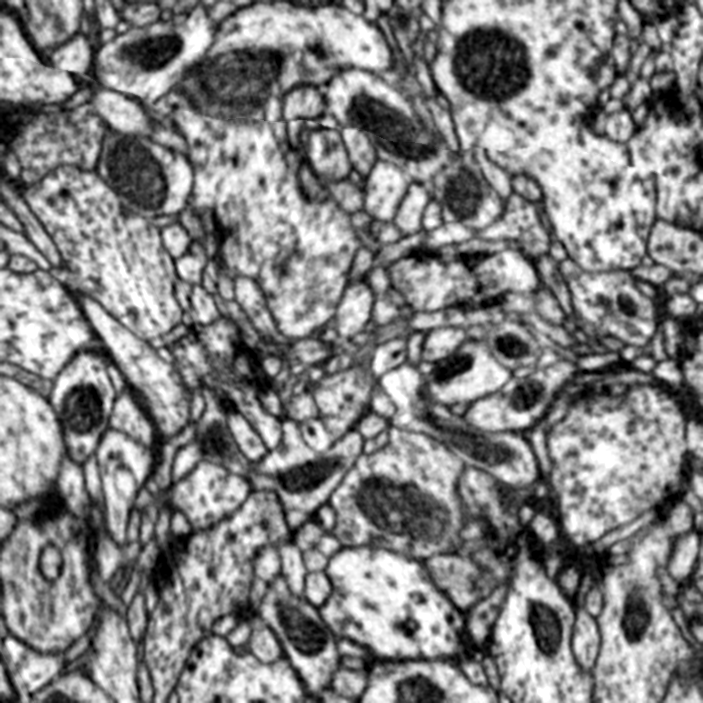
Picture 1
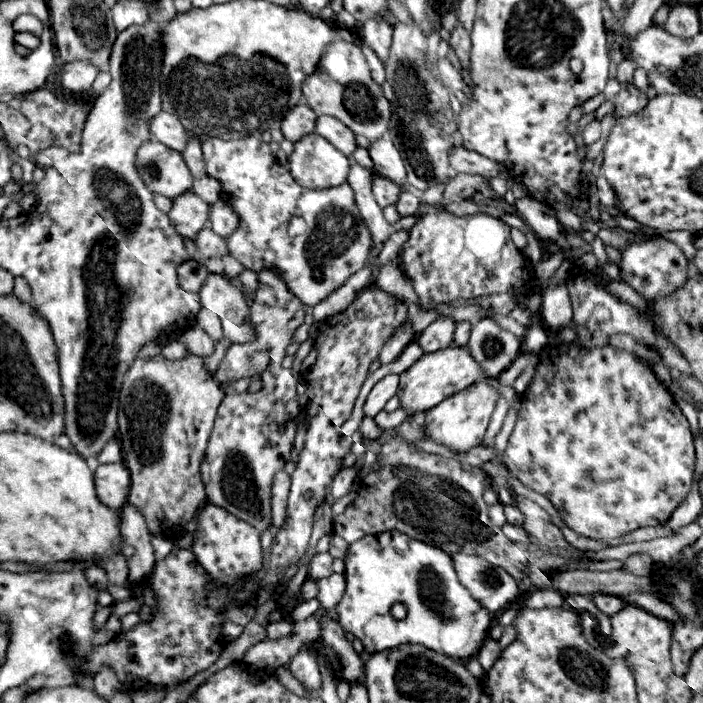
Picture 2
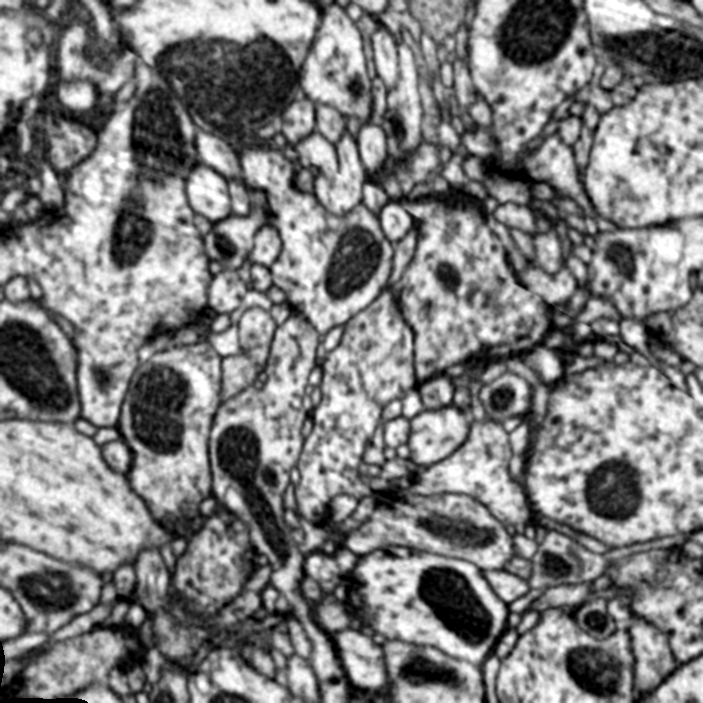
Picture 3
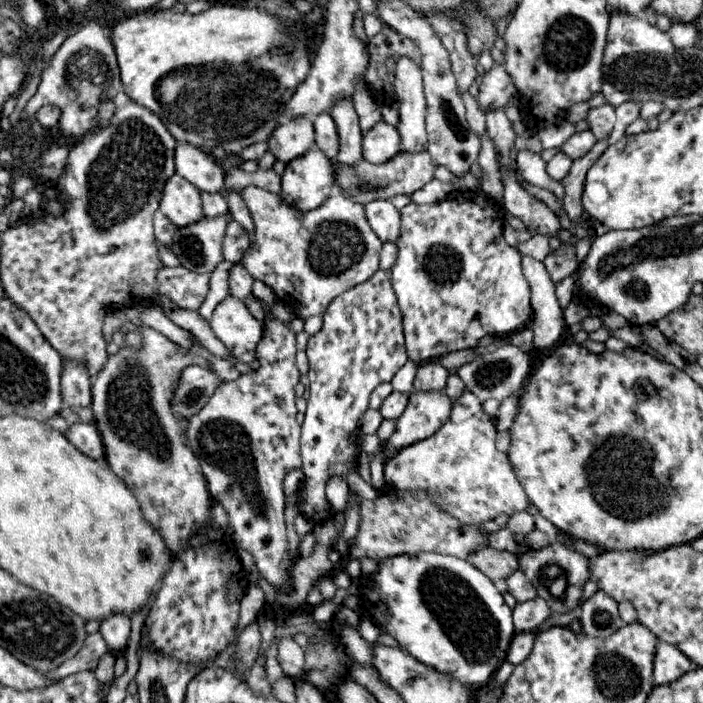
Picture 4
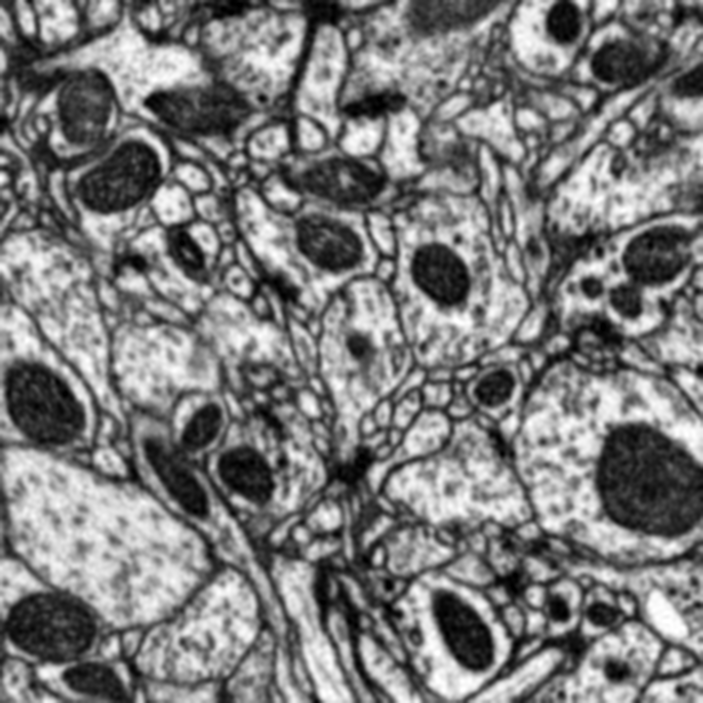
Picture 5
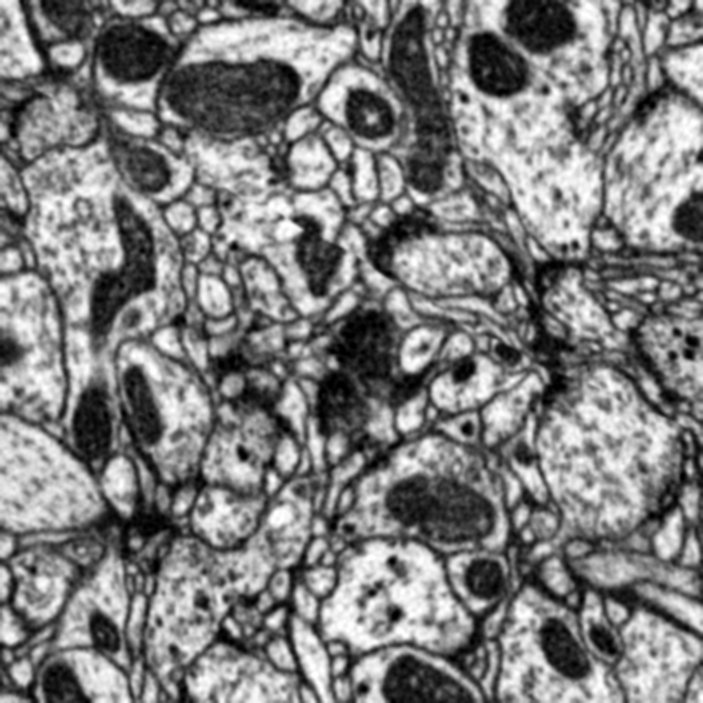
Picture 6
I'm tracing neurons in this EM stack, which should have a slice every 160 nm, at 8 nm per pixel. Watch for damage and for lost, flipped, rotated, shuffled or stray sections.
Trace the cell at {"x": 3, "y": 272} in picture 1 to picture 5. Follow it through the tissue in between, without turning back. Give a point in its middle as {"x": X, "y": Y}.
{"x": 12, "y": 383}

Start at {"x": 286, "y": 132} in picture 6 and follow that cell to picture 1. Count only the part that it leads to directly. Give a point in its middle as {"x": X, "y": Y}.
{"x": 302, "y": 103}

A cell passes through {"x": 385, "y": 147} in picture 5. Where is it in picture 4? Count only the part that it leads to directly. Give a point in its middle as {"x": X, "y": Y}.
{"x": 410, "y": 94}

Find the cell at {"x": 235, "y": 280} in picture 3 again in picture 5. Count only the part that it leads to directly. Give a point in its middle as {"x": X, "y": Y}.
{"x": 149, "y": 250}

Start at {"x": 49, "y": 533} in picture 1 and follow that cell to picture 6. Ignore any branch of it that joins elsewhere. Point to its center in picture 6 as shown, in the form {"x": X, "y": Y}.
{"x": 43, "y": 574}

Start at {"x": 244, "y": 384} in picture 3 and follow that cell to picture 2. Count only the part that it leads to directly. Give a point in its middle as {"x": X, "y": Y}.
{"x": 240, "y": 361}

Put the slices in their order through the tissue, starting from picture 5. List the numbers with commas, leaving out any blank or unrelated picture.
5, 4, 3, 2, 6, 1

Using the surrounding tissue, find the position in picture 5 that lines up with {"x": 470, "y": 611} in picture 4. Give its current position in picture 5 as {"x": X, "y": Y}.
{"x": 464, "y": 619}

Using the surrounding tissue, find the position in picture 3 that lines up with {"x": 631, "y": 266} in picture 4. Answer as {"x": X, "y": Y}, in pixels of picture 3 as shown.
{"x": 621, "y": 262}

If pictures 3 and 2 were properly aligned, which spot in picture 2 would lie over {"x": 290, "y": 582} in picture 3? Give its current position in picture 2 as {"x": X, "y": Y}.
{"x": 297, "y": 590}

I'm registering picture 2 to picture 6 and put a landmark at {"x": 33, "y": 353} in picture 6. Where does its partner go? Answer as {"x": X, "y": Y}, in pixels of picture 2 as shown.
{"x": 29, "y": 360}

